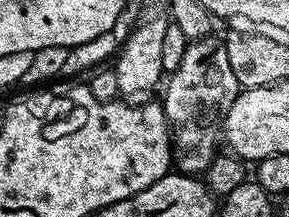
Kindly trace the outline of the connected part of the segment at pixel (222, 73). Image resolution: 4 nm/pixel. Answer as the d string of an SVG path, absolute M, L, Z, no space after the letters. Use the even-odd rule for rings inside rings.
M208 37L188 42L181 65L170 72L162 88L163 115L171 129L172 164L184 175L204 174L218 154L217 141L223 130L223 118L241 90L233 65L229 65L226 46L214 43ZM171 79L171 80L169 80Z

